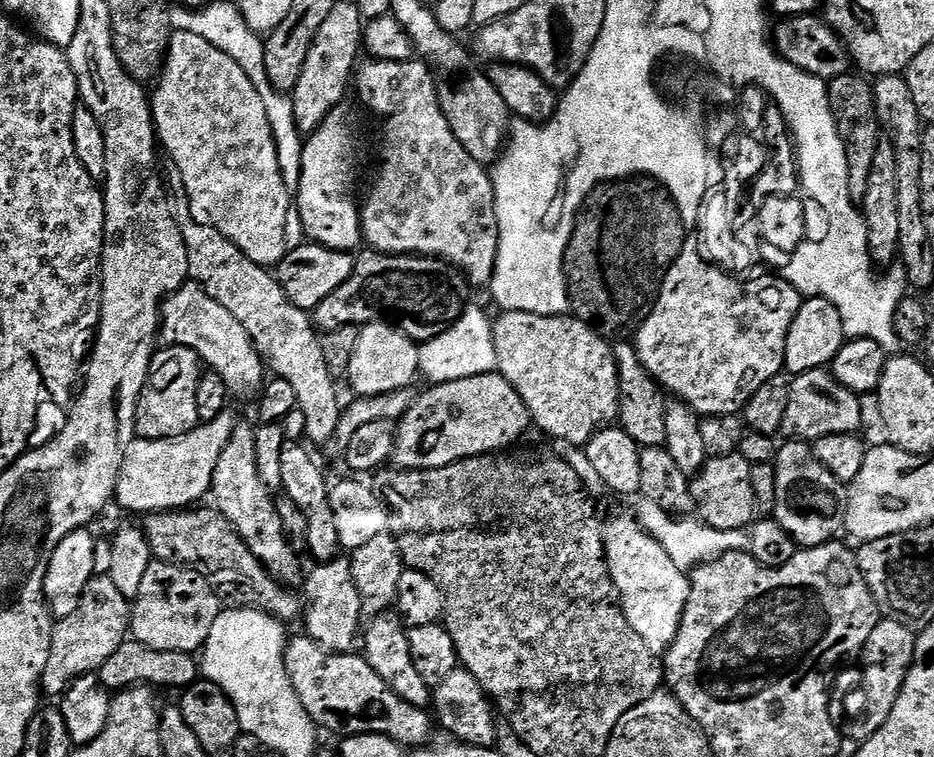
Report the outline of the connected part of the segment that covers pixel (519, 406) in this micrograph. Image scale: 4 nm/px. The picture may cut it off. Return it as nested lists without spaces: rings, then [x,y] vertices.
[[[499,371],[474,374],[442,384],[432,384],[417,395],[395,429],[394,464],[403,470],[434,470],[475,456],[503,453],[533,427],[522,396]]]

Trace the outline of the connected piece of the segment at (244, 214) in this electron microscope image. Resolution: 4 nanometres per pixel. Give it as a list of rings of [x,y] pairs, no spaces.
[[[176,30],[154,86],[156,89],[150,92],[150,107],[158,144],[163,151],[164,148],[168,151],[171,167],[182,178],[183,195],[192,206],[194,218],[230,238],[250,262],[265,266],[279,264],[290,250],[286,242],[286,218],[293,211],[294,200],[286,182],[282,182],[270,118],[266,118],[266,106],[262,106],[254,82],[250,82],[242,66],[238,66],[230,54],[222,54],[218,46],[212,46],[206,38],[198,38],[193,32]]]

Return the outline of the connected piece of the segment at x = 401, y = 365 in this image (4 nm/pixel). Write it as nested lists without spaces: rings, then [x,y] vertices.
[[[383,322],[366,324],[360,328],[358,342],[355,343],[353,357],[350,359],[346,380],[352,383],[357,397],[380,396],[413,387],[412,379],[420,372],[420,344],[400,332],[397,328]]]

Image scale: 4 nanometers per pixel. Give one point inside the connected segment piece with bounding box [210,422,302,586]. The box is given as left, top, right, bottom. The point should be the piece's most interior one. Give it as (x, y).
(241, 497)

